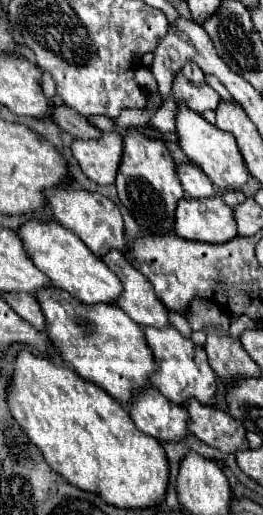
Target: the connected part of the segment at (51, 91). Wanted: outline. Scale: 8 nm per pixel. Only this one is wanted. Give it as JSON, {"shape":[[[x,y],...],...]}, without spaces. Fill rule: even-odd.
{"shape":[[[48,72],[42,73],[41,82],[44,94],[53,101],[56,101],[57,99],[57,105],[64,105],[60,97],[57,95],[55,81]]]}

